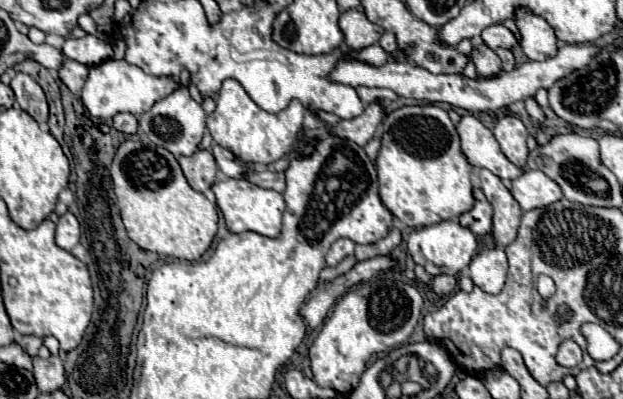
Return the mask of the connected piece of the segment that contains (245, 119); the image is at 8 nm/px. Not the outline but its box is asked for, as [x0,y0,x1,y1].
[207,79,305,165]

